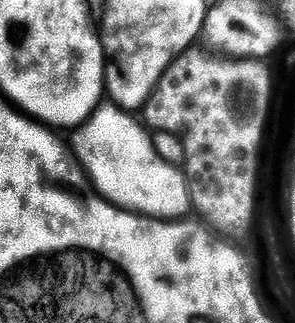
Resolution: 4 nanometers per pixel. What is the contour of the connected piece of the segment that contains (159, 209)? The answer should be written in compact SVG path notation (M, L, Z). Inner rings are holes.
M101 103L100 107L71 133L71 136L73 135L72 144L70 140L71 151L79 160L80 167L86 173L91 187L93 184L96 187L93 189L109 204L123 208L125 212L135 212L145 218L176 222L181 217L187 216L192 208L192 196L188 193L188 177L177 165L162 162L158 150L154 150L149 129L136 119L133 113L125 112L117 104Z

